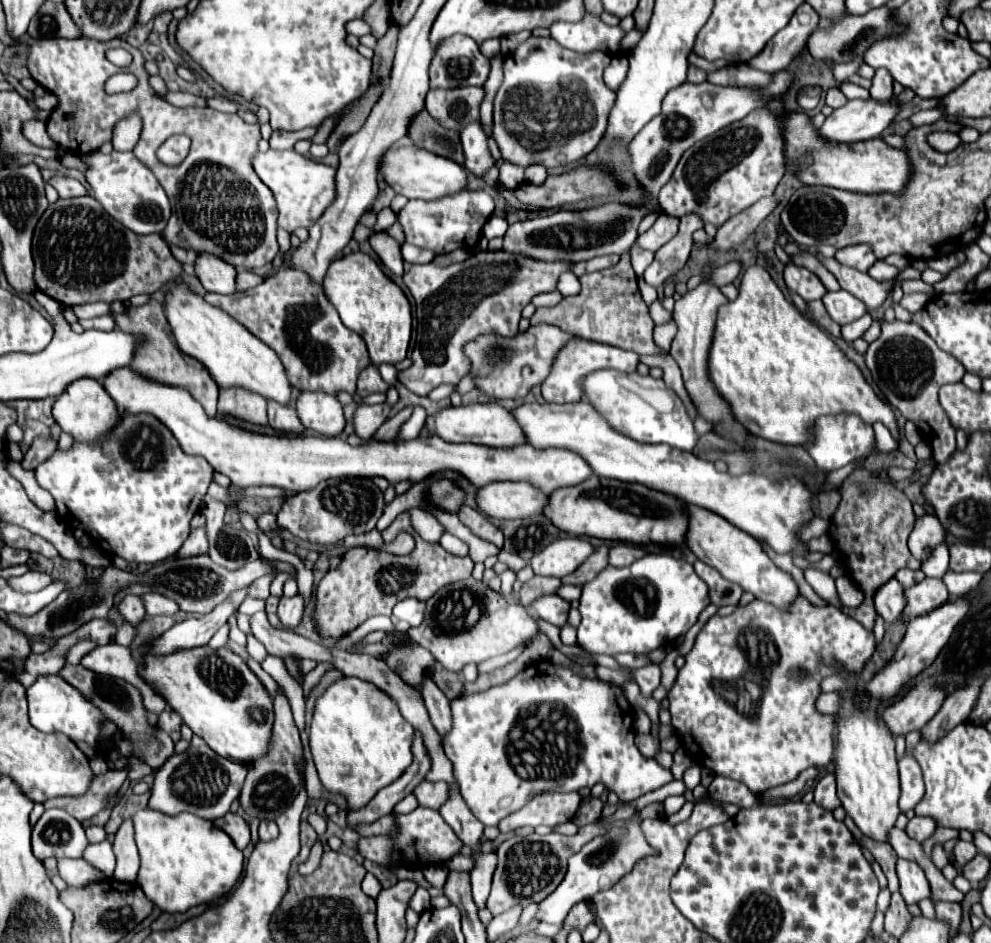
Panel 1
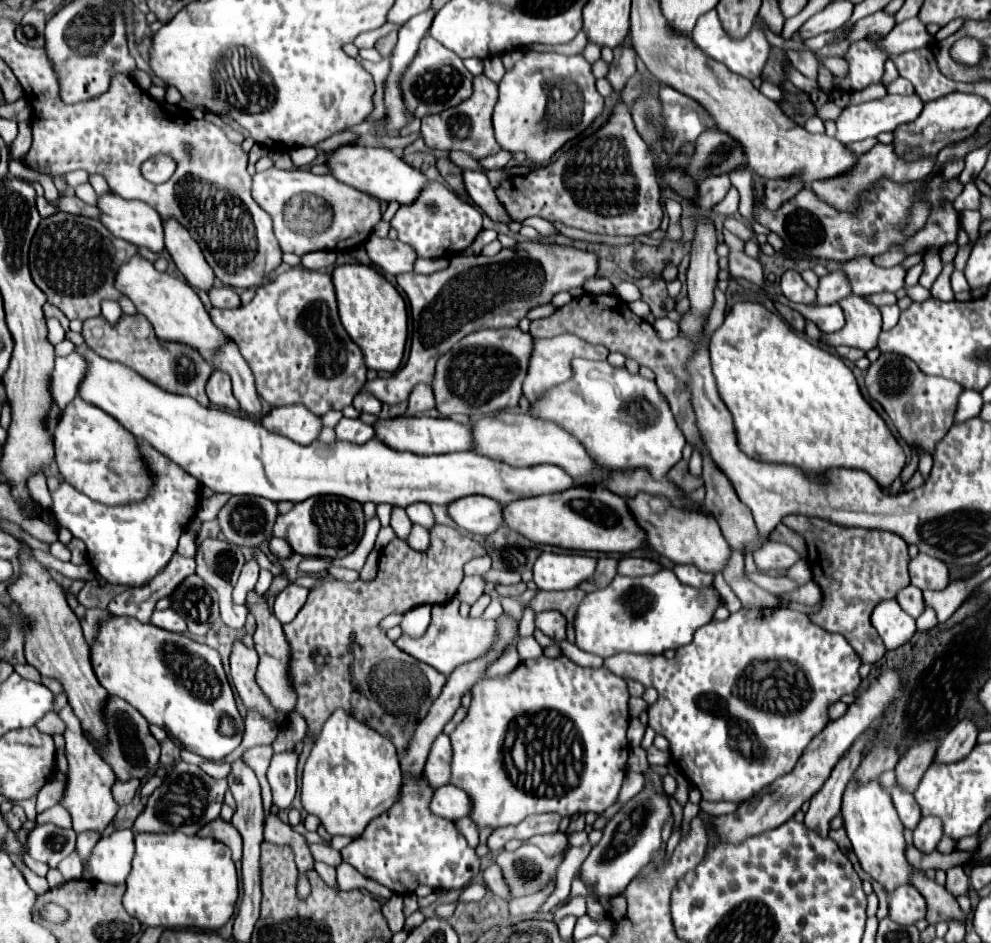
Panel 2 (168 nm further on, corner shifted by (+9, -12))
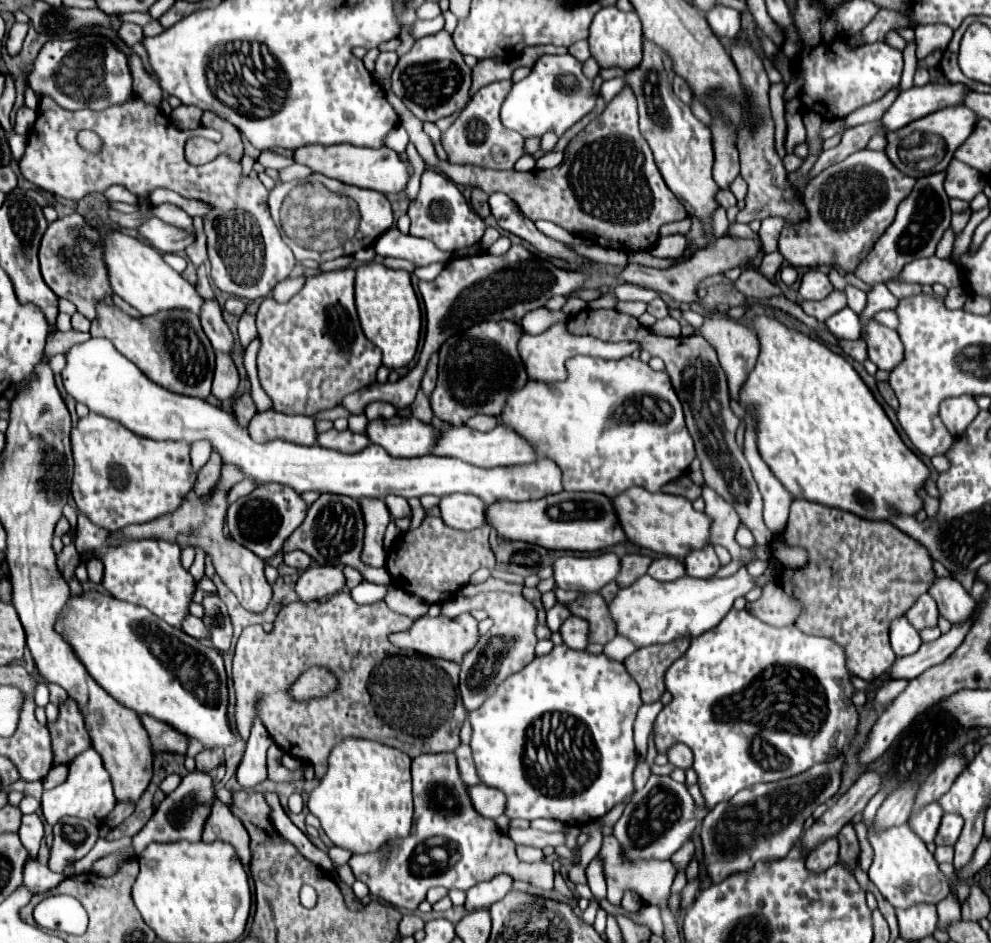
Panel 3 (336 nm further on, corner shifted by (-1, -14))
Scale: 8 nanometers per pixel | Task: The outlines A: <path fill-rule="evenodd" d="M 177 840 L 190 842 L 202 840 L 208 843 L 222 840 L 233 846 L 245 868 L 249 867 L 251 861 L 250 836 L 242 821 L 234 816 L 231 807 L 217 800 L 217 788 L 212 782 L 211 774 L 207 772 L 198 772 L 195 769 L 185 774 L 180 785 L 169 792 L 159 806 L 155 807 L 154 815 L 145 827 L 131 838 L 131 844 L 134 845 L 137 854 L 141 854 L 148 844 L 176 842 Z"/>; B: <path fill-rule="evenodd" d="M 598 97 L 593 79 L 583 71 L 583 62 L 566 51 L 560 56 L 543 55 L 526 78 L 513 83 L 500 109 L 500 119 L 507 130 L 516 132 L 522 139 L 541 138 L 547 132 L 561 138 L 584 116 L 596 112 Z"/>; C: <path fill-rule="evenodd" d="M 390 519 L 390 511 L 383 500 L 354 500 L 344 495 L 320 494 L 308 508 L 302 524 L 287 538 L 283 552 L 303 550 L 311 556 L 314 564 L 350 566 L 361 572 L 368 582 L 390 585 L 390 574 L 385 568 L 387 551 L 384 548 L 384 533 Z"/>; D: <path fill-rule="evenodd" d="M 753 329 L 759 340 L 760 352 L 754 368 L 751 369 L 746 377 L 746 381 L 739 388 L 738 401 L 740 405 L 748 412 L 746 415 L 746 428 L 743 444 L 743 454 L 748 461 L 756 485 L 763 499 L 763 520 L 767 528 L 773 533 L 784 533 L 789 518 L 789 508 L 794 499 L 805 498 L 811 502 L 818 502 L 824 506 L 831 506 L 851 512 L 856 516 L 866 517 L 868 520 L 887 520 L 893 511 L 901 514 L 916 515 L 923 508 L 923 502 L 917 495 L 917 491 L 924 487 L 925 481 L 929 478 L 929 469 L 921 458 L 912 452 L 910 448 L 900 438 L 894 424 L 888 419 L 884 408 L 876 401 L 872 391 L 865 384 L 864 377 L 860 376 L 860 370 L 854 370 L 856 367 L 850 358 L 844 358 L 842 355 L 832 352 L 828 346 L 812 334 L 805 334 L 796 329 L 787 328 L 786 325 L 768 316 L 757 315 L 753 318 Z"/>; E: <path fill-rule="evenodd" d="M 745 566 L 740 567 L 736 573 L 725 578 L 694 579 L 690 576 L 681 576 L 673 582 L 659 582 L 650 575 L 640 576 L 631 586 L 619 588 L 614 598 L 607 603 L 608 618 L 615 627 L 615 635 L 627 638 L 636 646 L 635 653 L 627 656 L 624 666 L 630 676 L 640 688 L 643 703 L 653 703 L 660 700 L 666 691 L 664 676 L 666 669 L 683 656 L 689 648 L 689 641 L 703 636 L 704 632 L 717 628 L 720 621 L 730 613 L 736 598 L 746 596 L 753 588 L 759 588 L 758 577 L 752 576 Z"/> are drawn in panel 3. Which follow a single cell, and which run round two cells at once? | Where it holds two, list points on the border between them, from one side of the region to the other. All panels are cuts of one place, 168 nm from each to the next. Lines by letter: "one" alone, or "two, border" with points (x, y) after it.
A: two, border (216, 799), (203, 825), (201, 839)
B: one
C: two, border (359, 500), (358, 502), (364, 516), (363, 545), (360, 557), (368, 565), (384, 567)
D: two, border (748, 414), (751, 417), (758, 455), (794, 498)
E: two, border (687, 642), (654, 643), (651, 646), (637, 649)

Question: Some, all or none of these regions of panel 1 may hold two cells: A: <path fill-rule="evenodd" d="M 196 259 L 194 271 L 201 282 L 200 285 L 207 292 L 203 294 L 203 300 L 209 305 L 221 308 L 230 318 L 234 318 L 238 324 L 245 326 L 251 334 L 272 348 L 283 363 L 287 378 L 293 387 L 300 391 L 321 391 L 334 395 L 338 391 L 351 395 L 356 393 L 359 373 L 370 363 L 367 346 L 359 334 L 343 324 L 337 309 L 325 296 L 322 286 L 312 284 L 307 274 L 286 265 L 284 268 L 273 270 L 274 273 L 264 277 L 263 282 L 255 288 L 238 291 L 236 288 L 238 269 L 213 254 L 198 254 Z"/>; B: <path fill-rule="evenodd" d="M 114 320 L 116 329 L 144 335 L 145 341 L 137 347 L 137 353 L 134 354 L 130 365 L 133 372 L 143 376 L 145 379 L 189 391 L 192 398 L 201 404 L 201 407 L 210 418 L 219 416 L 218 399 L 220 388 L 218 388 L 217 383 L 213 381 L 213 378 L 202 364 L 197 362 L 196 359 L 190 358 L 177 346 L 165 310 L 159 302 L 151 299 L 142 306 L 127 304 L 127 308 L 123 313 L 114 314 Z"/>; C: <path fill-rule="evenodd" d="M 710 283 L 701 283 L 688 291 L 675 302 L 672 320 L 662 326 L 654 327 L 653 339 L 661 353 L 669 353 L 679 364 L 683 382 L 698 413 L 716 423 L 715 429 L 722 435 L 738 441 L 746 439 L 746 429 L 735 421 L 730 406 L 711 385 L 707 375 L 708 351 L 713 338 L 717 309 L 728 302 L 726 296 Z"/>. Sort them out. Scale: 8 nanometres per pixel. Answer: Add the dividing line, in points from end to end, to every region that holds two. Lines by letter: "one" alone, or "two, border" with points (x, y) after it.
A: two, border (238, 291), (228, 295), (213, 291), (207, 292)
B: one
C: two, border (672, 318), (675, 324), (675, 332), (668, 352)

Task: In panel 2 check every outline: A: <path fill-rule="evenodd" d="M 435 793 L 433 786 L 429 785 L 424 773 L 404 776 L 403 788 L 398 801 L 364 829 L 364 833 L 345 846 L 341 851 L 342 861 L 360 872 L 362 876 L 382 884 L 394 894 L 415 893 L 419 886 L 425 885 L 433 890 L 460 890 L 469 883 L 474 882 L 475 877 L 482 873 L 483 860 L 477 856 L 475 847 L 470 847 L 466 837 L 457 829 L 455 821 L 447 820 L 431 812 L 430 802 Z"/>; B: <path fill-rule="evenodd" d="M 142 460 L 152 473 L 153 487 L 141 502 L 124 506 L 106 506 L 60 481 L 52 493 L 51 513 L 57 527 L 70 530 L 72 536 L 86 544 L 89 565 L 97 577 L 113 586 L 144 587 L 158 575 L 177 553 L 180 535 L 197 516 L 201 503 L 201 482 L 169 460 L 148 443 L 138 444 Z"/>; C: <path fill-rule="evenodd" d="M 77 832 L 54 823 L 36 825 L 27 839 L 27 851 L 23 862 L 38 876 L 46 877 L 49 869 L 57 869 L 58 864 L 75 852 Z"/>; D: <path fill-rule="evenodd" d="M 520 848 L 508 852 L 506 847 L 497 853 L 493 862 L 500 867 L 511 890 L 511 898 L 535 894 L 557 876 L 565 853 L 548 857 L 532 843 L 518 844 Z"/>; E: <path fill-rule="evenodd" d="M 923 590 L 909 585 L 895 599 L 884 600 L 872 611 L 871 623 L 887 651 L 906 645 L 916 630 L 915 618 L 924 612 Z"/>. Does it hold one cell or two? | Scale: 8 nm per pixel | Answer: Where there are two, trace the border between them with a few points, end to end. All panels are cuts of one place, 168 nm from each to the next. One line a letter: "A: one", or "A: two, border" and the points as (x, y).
A: one
B: one
C: two, border (27, 851), (31, 857), (44, 862), (49, 868)
D: one
E: two, border (895, 599), (904, 610), (914, 618)

